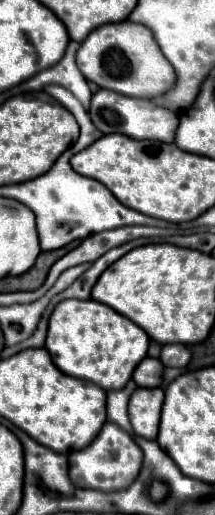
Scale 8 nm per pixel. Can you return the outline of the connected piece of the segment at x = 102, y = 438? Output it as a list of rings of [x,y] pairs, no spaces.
[[[105,422],[101,432],[89,446],[69,454],[69,478],[77,488],[115,492],[125,490],[133,484],[133,480],[139,476],[141,464],[143,464],[143,450],[135,444],[135,440],[117,424]]]

